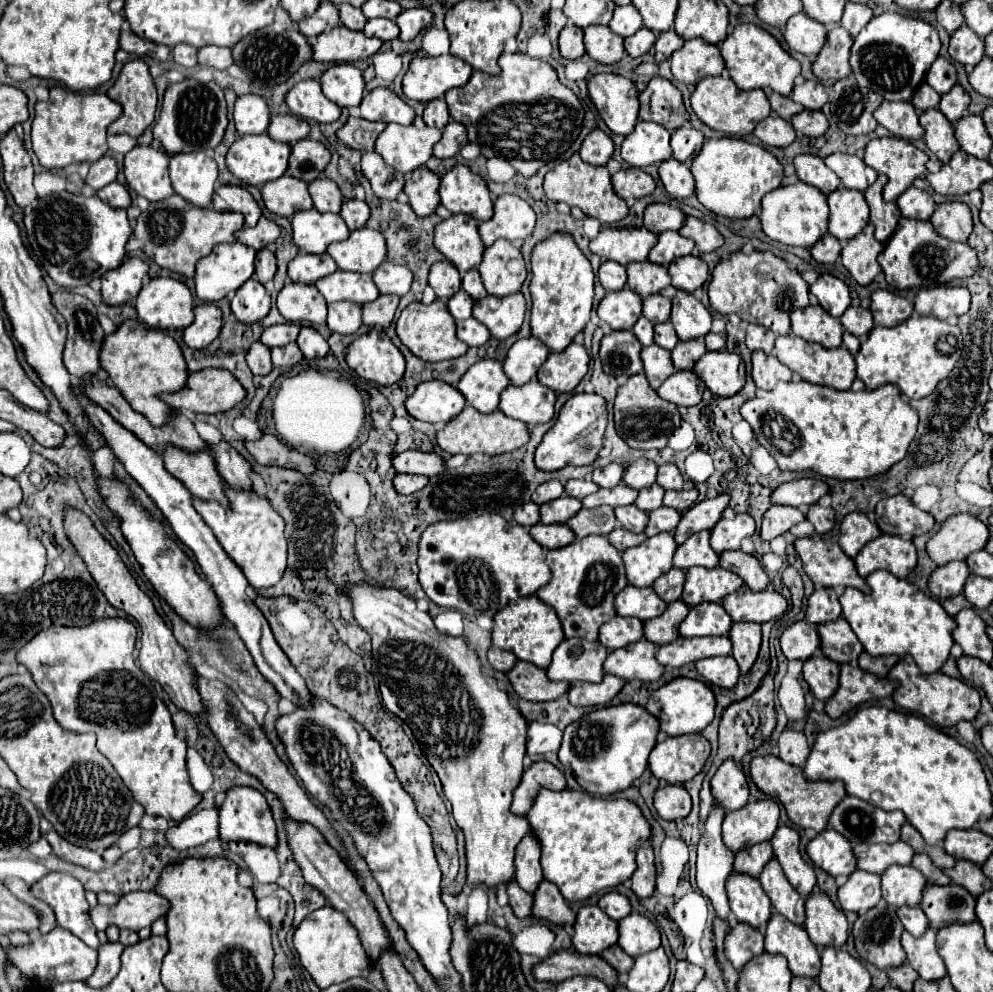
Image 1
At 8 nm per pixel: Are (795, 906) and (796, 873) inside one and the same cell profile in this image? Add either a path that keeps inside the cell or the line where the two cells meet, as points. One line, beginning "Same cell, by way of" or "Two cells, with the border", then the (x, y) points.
Two cells, with the border (774, 857), (779, 861), (791, 886), (795, 888), (801, 898), (806, 899)

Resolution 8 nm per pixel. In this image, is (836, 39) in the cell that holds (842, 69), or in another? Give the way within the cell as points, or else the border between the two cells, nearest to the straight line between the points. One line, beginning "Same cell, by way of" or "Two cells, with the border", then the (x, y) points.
Same cell, by way of (833, 54)

